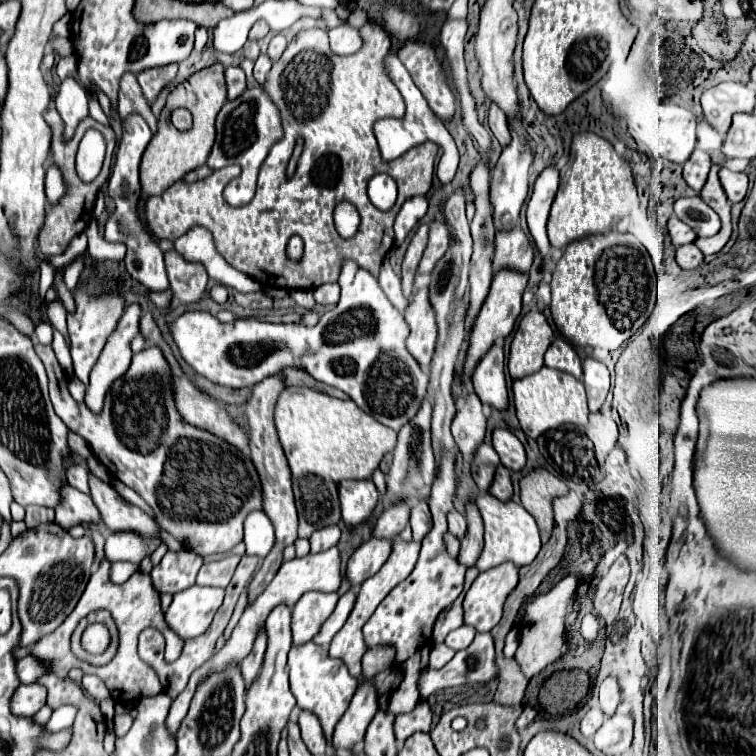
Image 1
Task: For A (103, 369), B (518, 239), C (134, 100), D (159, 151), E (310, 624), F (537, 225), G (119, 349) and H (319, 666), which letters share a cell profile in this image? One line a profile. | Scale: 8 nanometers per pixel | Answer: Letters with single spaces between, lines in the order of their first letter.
A G
B
C
D
E
F
H

